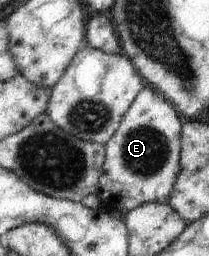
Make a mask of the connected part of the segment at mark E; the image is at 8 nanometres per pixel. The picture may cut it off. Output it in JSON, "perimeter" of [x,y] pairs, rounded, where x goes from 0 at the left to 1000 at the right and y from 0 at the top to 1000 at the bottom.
{"perimeter":[[[694,328],[589,453],[569,504],[502,566],[498,641],[469,699],[469,770],[483,785],[498,793],[517,773],[560,777],[598,832],[699,793],[809,797],[809,770],[861,672],[861,516],[876,484],[880,461],[852,430],[785,375]]]}

